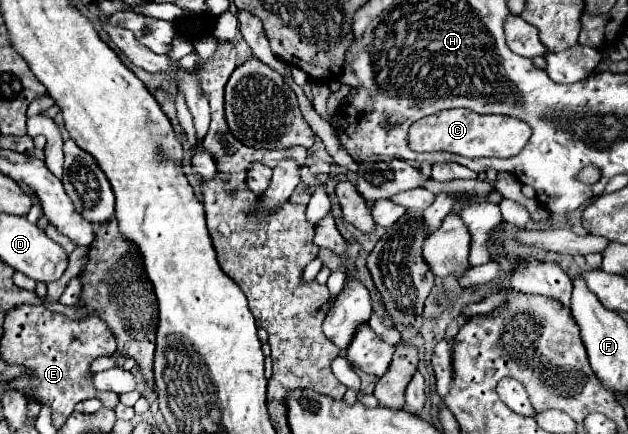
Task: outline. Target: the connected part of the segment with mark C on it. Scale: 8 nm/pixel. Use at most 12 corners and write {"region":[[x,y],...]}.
{"region":[[444,109],[410,127],[410,149],[514,157],[532,127]]}

